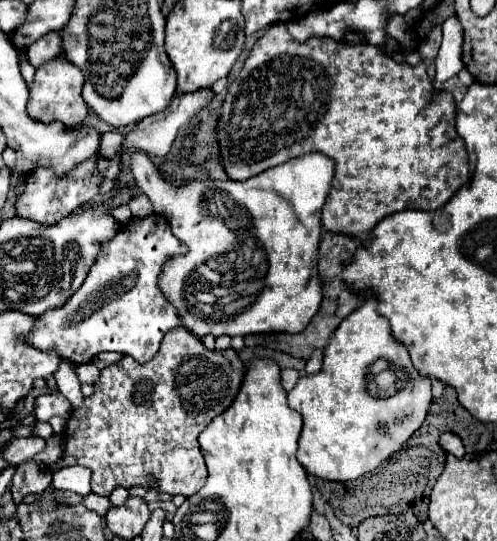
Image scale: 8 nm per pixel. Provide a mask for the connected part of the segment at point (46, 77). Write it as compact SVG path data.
M57 57L55 61L39 67L37 73L35 73L35 81L31 85L31 95L29 95L29 103L27 103L29 117L35 119L35 121L41 121L41 123L59 121L69 129L79 127L89 113L89 107L81 97L83 81L85 79L83 79L81 69L67 63L67 59L61 59L61 57Z

